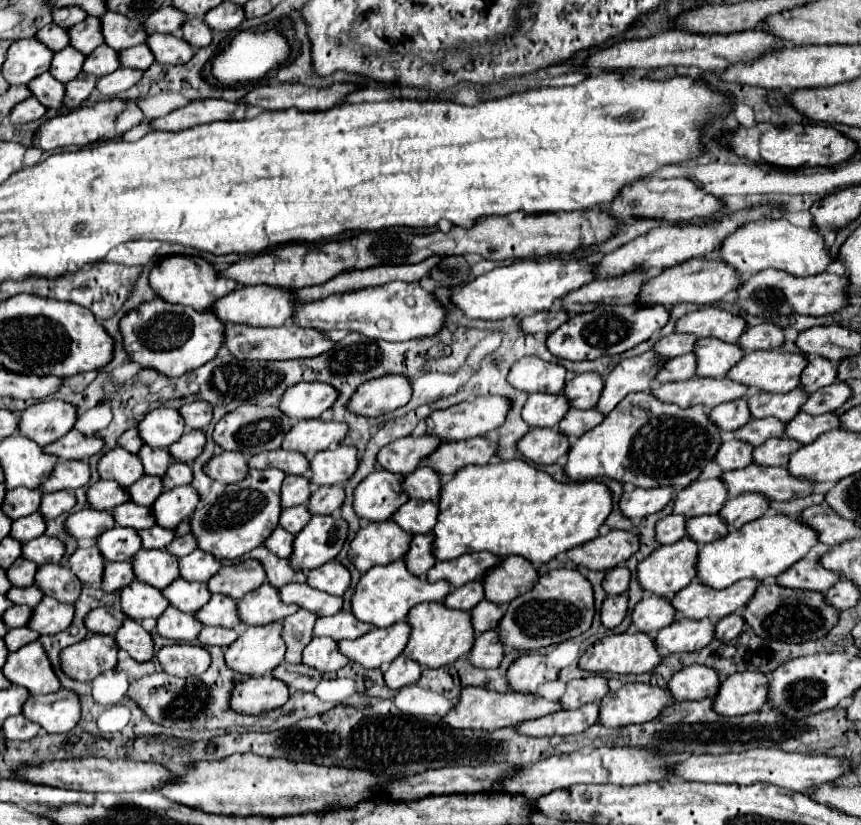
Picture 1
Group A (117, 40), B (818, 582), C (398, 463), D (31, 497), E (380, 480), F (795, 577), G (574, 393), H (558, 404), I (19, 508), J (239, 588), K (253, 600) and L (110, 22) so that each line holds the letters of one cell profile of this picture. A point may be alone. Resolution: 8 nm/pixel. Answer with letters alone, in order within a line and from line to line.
A L
B F
C
D I
E
G
H
J
K

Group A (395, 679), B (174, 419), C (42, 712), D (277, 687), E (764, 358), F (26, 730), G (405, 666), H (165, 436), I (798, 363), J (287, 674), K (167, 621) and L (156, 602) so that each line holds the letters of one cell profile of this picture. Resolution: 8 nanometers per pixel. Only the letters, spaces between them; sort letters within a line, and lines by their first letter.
A G
B H
C
D
E I
F
J
K
L

